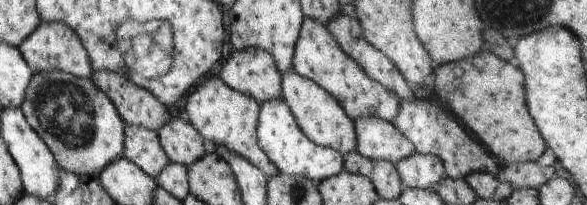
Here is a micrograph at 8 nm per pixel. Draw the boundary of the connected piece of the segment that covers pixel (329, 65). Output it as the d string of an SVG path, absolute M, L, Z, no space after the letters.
M306 17L302 21L292 60L292 69L325 89L353 121L360 117L375 116L394 123L400 97L369 77L364 69L341 49L327 25Z

